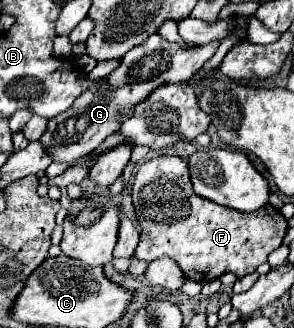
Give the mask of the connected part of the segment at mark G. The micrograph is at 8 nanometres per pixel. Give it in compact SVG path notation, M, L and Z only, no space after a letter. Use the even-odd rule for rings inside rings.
M150 35L142 45L134 47L126 57L120 61L118 69L114 69L104 81L96 83L76 103L50 119L46 133L42 135L40 143L48 147L48 153L54 161L70 163L80 159L82 155L94 151L108 135L118 131L120 123L132 115L134 107L148 99L148 95L164 85L164 83L184 83L188 81L218 49L218 41L208 45L188 45L188 49L166 41L162 35Z

